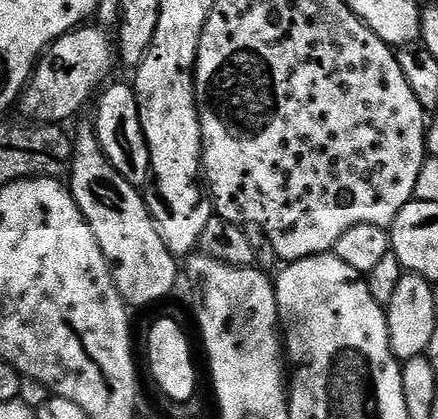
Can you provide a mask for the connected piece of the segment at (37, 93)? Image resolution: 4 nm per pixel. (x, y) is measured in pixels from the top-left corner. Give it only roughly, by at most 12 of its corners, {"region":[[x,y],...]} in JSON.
{"region":[[71,30],[36,64],[26,120],[59,125],[108,80],[104,30]]}

